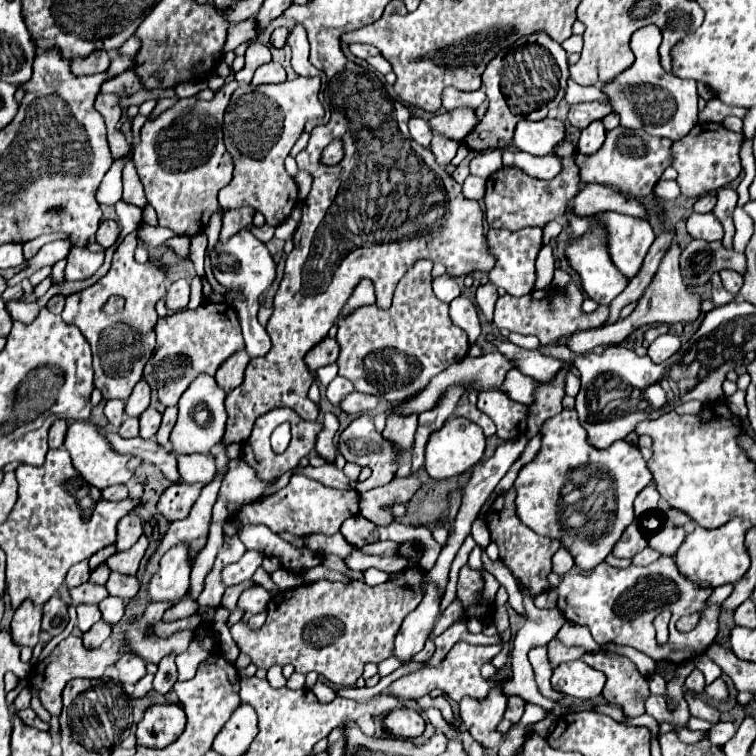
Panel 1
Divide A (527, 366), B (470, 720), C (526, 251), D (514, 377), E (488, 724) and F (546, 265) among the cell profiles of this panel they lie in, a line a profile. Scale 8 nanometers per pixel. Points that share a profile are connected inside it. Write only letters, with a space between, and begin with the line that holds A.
A
B E
C
D
F

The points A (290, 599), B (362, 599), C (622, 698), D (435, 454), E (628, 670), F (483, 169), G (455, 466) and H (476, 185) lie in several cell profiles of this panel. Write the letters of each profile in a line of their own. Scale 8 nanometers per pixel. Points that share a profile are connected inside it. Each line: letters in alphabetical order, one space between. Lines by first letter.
A B
C E
D G
F
H

